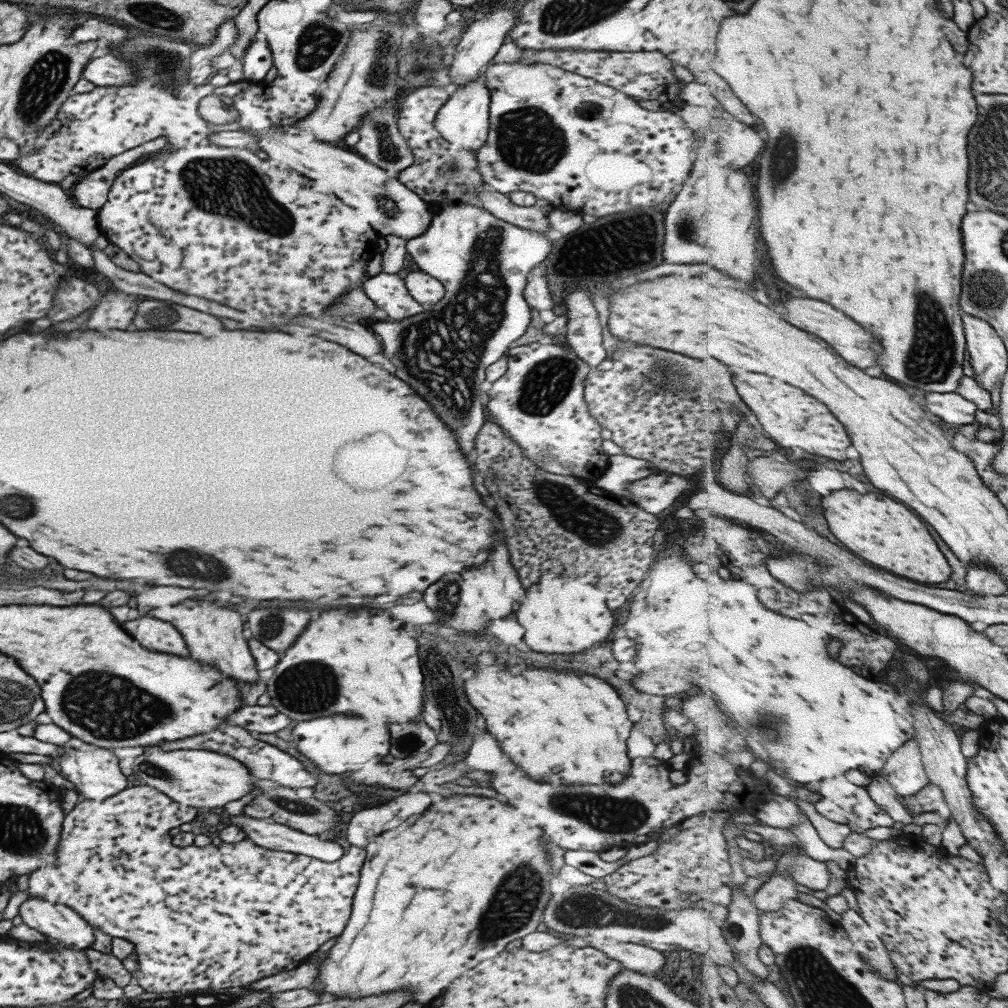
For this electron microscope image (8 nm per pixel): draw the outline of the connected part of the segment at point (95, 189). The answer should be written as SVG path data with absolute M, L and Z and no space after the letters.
M156 138L127 152L118 154L118 156L114 156L108 162L102 164L100 168L94 170L94 172L85 173L82 178L78 179L69 192L70 198L78 206L87 209L97 211L99 208L103 208L110 188L114 184L114 179L119 176L119 172L136 164L146 154L160 152L168 144L166 138Z

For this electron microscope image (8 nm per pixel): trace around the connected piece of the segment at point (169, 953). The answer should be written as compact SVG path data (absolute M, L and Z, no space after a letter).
M139 785L125 788L122 792L109 796L106 800L85 800L76 805L68 814L65 814L57 857L54 862L32 871L29 879L29 897L38 897L44 900L56 900L73 908L89 924L98 927L102 932L112 937L125 938L135 944L135 957L139 964L138 972L132 972L134 983L139 984L145 991L162 993L180 993L197 990L224 989L244 987L261 978L298 968L306 961L308 956L330 938L339 936L345 929L351 915L353 896L360 880L360 871L366 858L366 850L350 845L348 853L344 853L334 862L324 862L319 858L308 855L277 851L254 844L250 839L237 843L222 843L219 847L210 844L204 848L197 846L174 846L173 837L170 836L172 828L198 819L196 808L172 802L168 796L156 788L148 785Z

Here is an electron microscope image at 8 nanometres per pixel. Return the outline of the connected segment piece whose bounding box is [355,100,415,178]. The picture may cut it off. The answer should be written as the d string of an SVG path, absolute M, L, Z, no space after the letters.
M387 100L385 105L378 107L370 112L365 112L365 115L360 119L360 126L356 129L360 140L355 144L358 154L368 161L370 164L389 171L392 176L407 169L414 161L414 154L408 146L406 140L402 137L398 130L396 119L396 106L391 100Z

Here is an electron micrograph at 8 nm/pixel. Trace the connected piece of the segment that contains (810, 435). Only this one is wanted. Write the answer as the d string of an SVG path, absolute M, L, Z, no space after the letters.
M744 368L736 370L736 386L740 388L744 400L758 414L766 430L772 434L772 438L782 446L806 448L812 454L828 456L834 460L848 460L848 450L852 446L852 440L850 434L846 432L846 426L834 416L834 412L826 404L818 402L802 388L796 388L786 382L770 380L770 376L766 374L748 372Z

